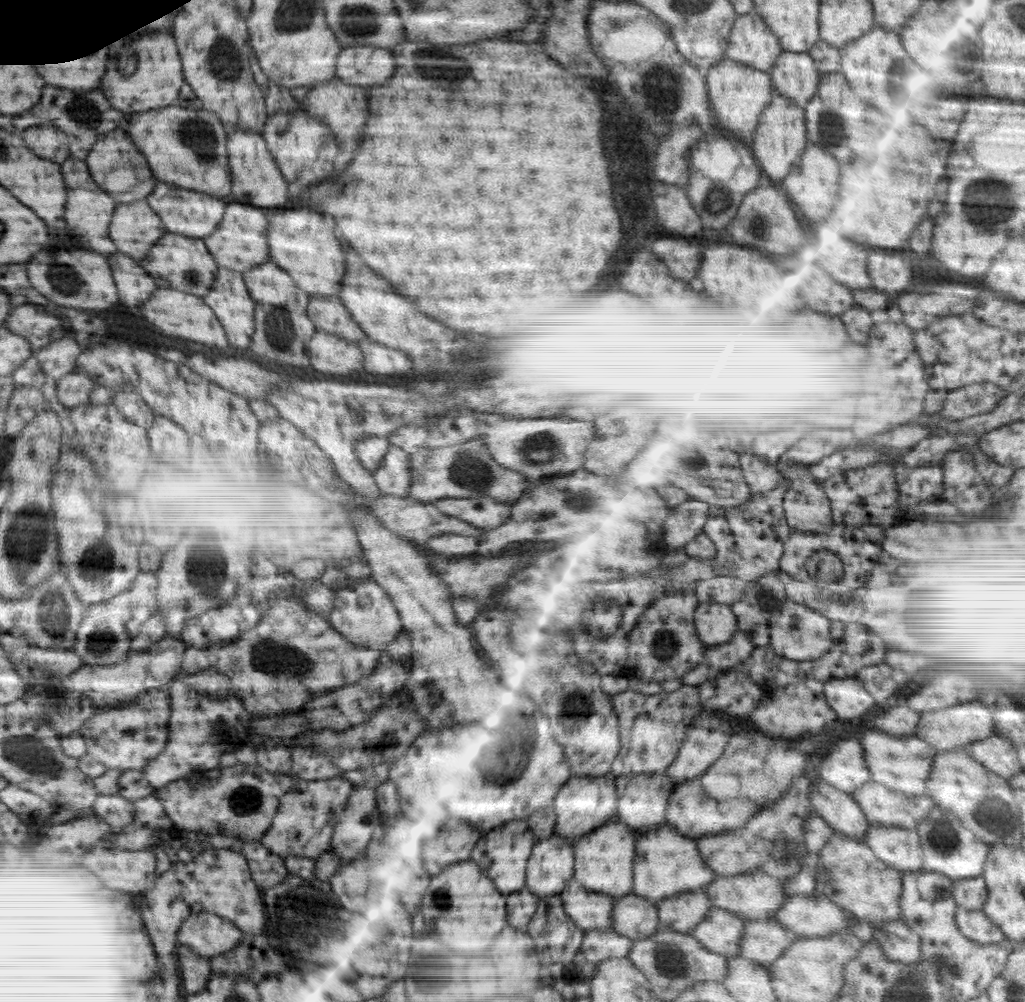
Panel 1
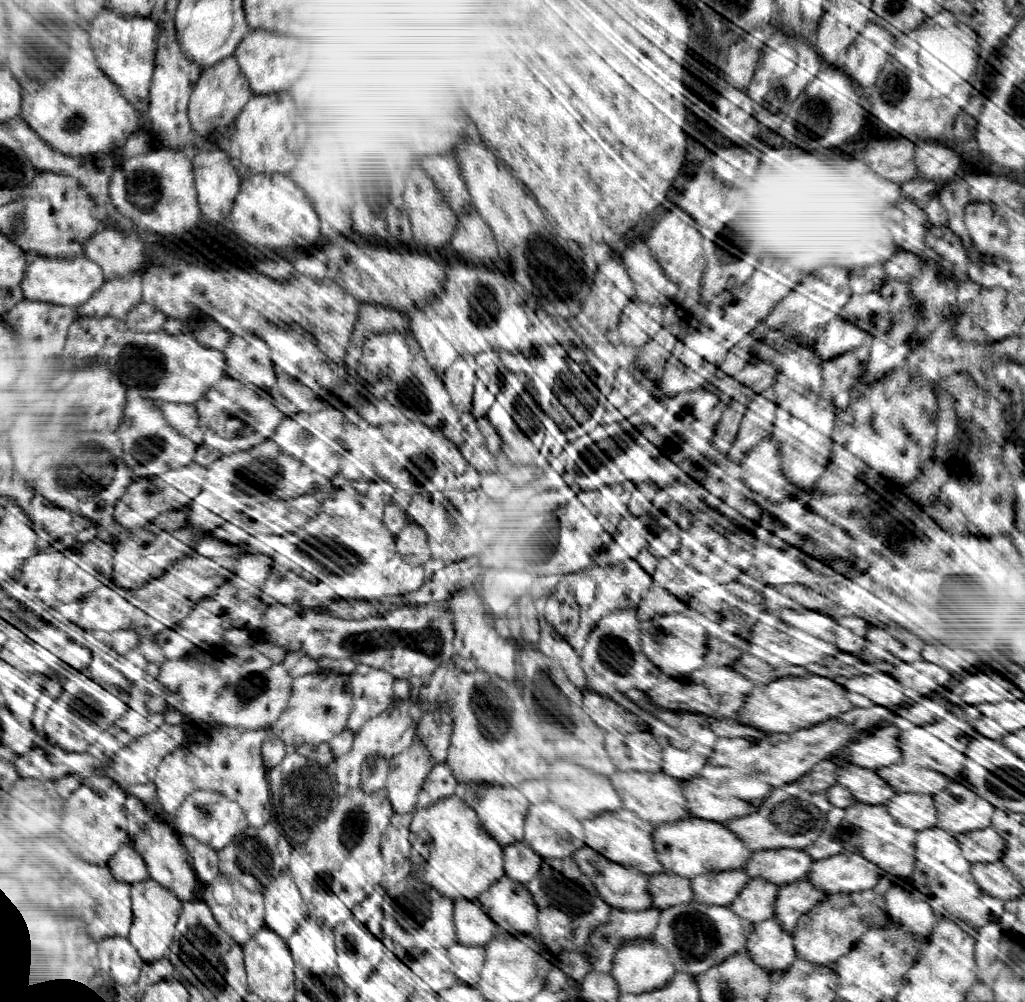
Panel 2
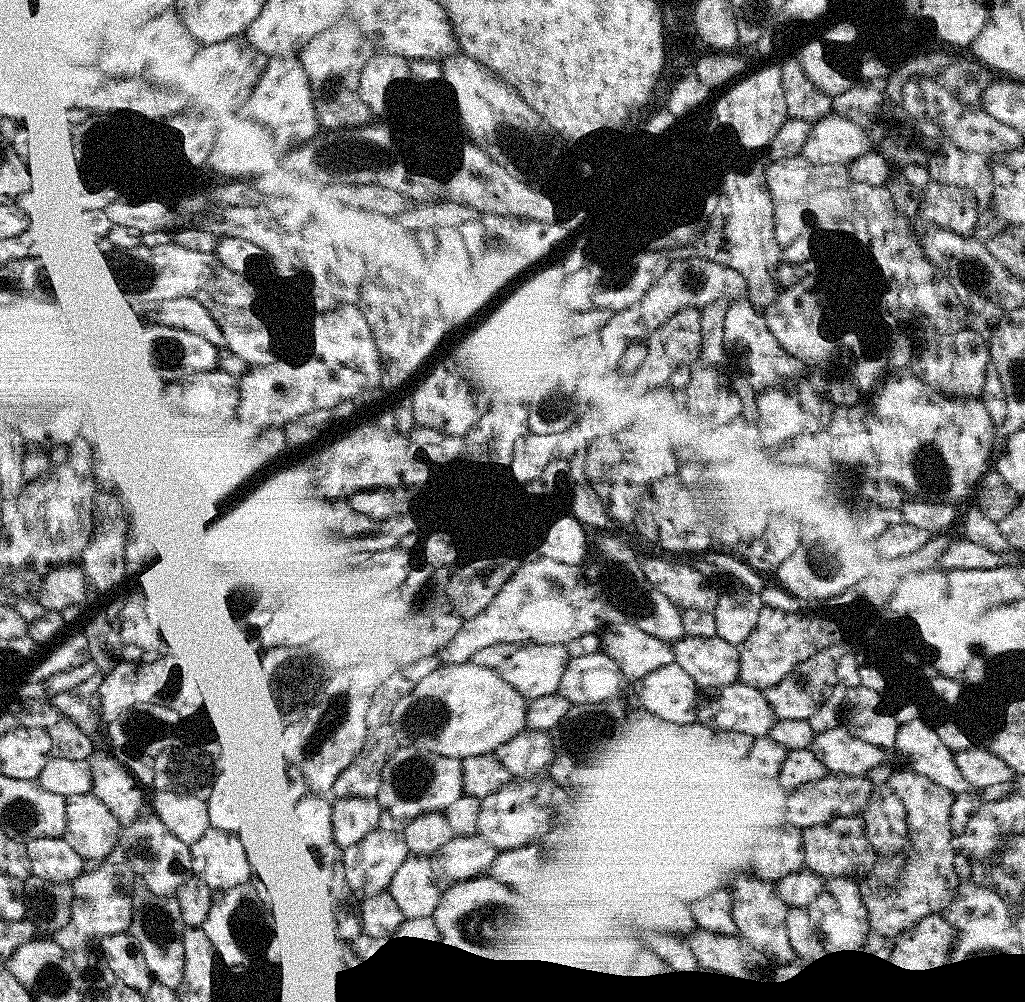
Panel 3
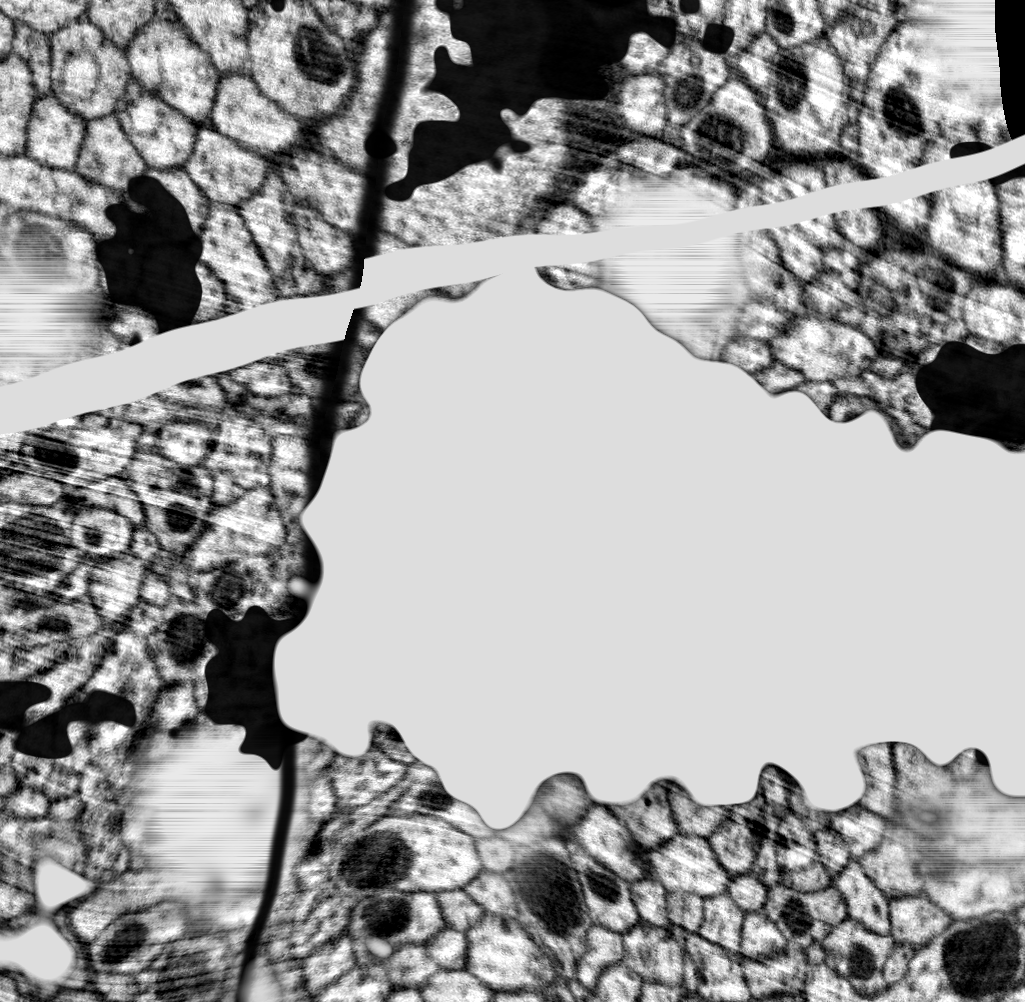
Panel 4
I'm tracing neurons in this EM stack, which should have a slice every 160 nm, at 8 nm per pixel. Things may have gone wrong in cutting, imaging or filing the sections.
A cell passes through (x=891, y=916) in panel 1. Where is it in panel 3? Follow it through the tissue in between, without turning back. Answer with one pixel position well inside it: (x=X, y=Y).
(x=863, y=716)

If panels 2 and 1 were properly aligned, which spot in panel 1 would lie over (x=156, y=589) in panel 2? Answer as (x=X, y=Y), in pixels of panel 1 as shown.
(x=143, y=717)

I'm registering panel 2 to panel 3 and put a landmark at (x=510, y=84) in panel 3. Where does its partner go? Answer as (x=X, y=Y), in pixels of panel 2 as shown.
(x=540, y=199)

